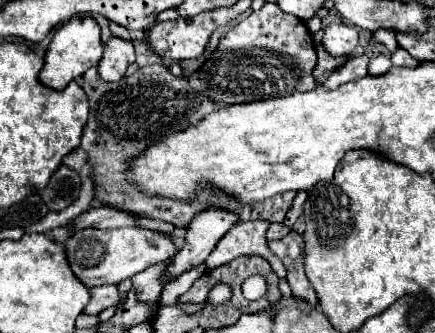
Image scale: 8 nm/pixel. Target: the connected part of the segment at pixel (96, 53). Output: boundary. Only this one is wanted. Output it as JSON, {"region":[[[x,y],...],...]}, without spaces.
{"region":[[[73,16],[67,24],[63,24],[49,48],[47,48],[47,56],[45,56],[45,66],[41,72],[41,82],[45,86],[51,86],[55,90],[63,90],[71,80],[83,76],[91,66],[97,66],[101,60],[103,52],[101,52],[101,26],[95,22],[93,16]]]}

